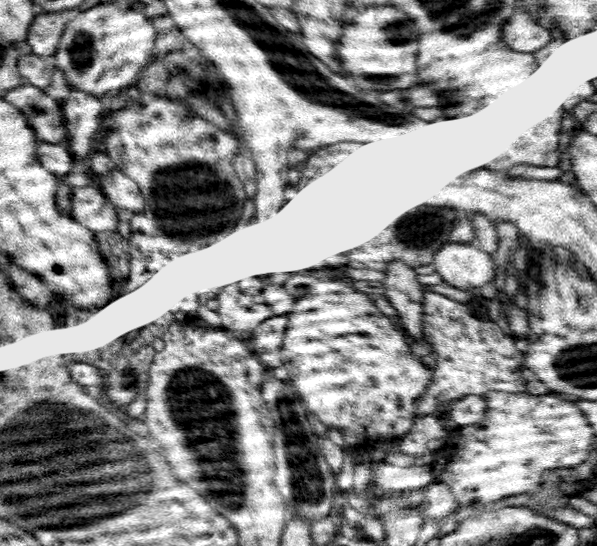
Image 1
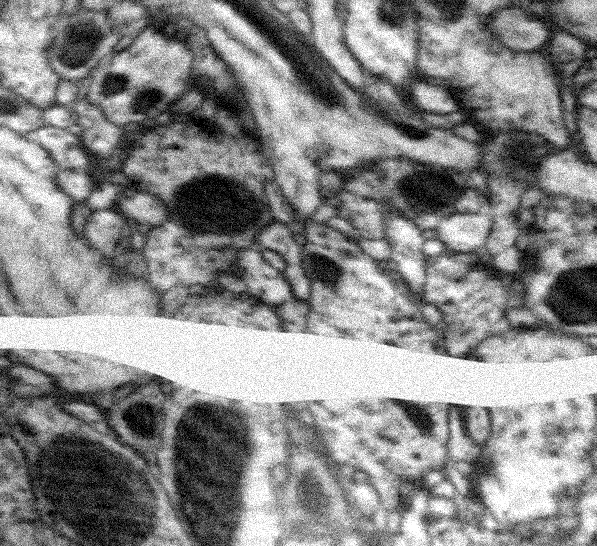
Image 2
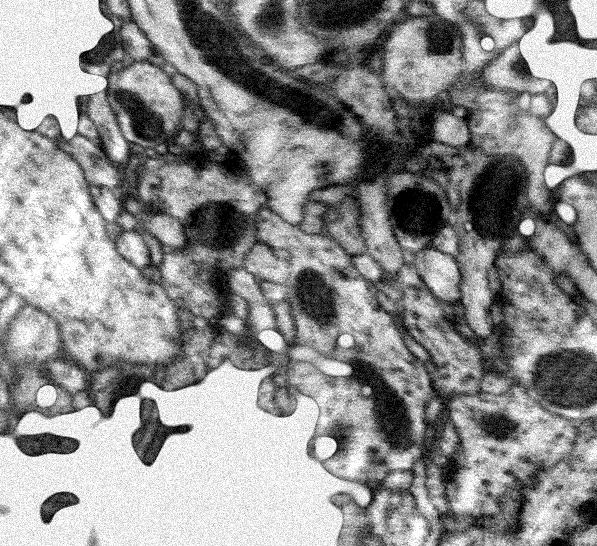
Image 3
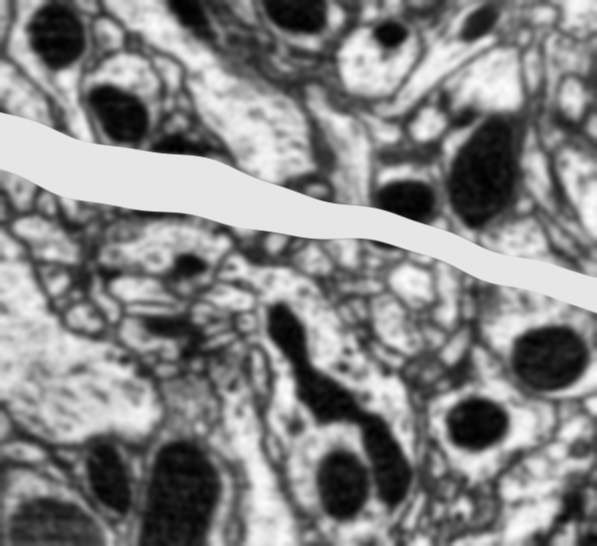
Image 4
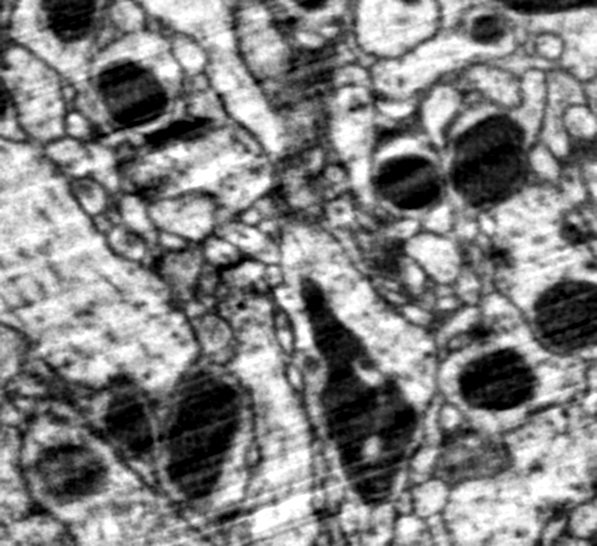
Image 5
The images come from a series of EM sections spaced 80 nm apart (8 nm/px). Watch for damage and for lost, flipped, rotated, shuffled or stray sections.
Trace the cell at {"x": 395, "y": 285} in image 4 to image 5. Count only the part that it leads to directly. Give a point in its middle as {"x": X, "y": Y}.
{"x": 439, "y": 255}

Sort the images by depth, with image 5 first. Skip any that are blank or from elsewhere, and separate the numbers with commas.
5, 4, 3, 2, 1

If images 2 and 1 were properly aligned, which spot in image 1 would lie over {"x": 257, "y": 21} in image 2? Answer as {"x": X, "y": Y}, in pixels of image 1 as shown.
{"x": 228, "y": 4}

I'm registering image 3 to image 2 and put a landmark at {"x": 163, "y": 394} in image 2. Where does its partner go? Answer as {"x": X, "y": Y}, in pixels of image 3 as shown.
{"x": 159, "y": 365}

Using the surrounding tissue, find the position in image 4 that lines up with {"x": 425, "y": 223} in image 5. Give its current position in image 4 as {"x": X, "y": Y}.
{"x": 407, "y": 261}

